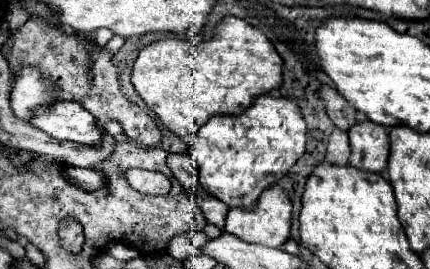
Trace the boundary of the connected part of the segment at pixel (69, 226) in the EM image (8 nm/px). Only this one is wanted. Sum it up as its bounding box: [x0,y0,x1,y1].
[60,219,84,253]

